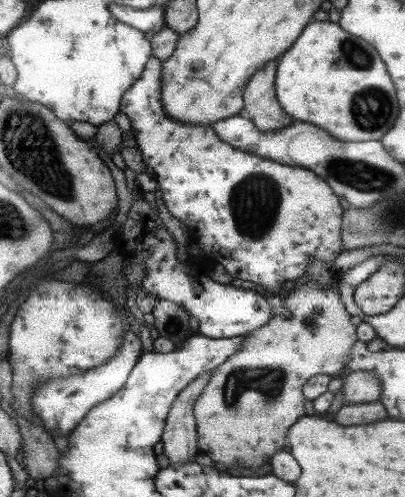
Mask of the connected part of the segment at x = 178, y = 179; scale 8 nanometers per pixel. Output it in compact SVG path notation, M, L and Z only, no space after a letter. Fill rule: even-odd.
M153 54L152 58L146 62L140 78L124 92L122 100L120 100L120 111L122 114L128 116L131 128L136 130L135 141L143 155L144 164L149 168L155 182L160 186L157 194L159 195L161 209L176 217L187 226L191 234L190 243L196 243L202 249L208 265L220 264L220 266L224 266L224 270L232 276L232 280L240 278L240 280L250 280L250 282L260 284L260 286L263 286L267 290L265 295L267 297L282 294L280 286L284 282L288 282L288 280L295 282L296 278L300 278L304 272L308 272L308 267L312 266L312 257L322 261L334 262L334 258L338 257L343 248L342 226L344 210L340 204L338 194L334 192L331 185L328 185L322 178L318 178L316 176L317 173L309 169L280 164L279 161L273 161L258 156L255 153L242 152L226 141L220 140L219 134L212 126L187 125L186 123L180 123L180 121L174 121L174 119L166 115L166 111L164 111L164 107L160 103L162 102L162 97L160 97L160 82L162 82L162 61Z

